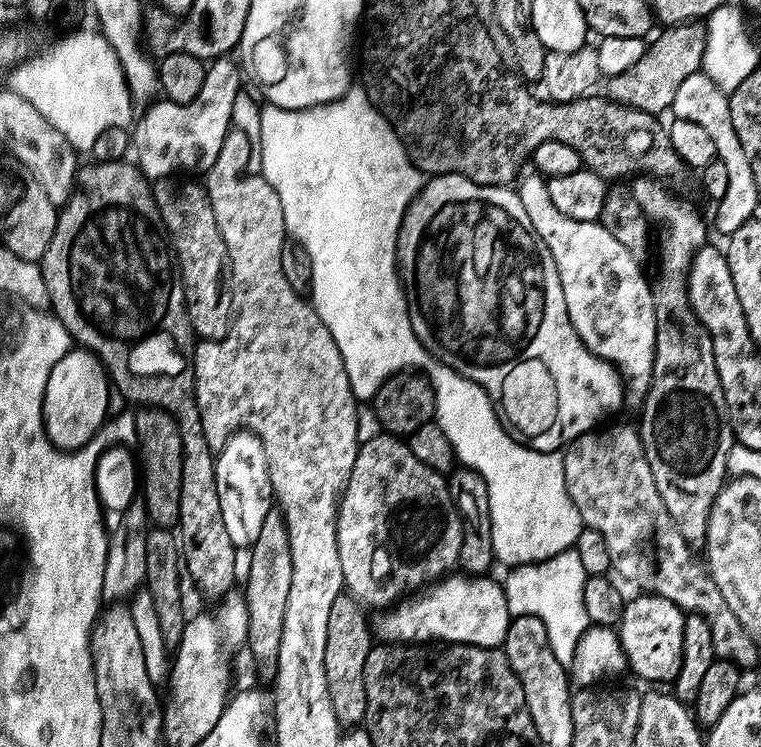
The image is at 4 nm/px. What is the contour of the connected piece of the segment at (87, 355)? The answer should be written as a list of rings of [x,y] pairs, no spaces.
[[[73,347],[50,370],[44,395],[44,429],[55,448],[75,450],[89,444],[96,432],[109,419],[108,388],[110,377],[94,352]]]

